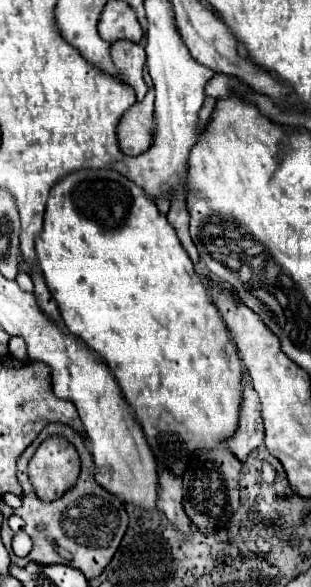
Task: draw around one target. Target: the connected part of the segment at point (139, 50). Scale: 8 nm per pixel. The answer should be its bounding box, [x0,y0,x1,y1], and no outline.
[111,40,147,100]

